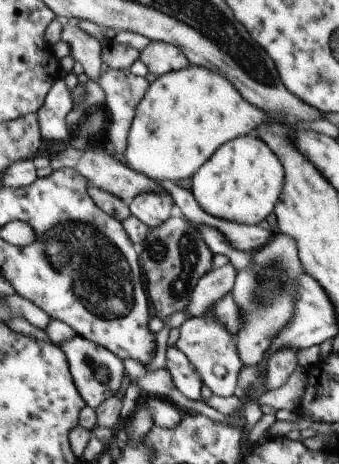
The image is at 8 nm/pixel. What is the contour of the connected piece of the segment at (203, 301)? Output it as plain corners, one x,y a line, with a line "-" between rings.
228,263
222,268
213,268
207,275
204,275
196,285
192,294
190,306
184,312
176,312
164,323
170,328
180,328
184,322
191,318
208,314
219,300
230,294
235,285
237,270
234,264

